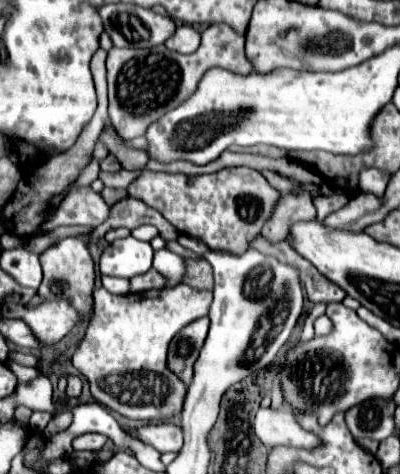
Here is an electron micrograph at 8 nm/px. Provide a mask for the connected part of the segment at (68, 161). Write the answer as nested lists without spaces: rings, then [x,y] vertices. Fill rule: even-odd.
[[[99,48],[99,50],[95,52],[93,60],[91,60],[91,72],[93,72],[95,90],[97,90],[97,96],[99,96],[99,108],[97,108],[97,112],[95,112],[91,124],[89,124],[89,126],[85,128],[85,132],[79,136],[77,146],[69,148],[69,150],[65,152],[65,156],[53,156],[53,160],[49,160],[43,168],[39,168],[39,174],[31,176],[29,182],[25,182],[25,180],[19,182],[17,190],[19,190],[21,194],[13,196],[13,198],[7,202],[7,206],[5,206],[3,214],[1,214],[1,222],[3,222],[3,226],[7,228],[7,232],[11,232],[11,234],[15,234],[15,236],[21,236],[21,238],[23,238],[23,236],[33,236],[33,234],[37,234],[37,228],[39,228],[39,224],[45,220],[45,214],[47,214],[47,208],[49,208],[49,206],[47,206],[49,196],[53,196],[53,194],[65,190],[69,184],[73,184],[73,182],[79,178],[79,174],[83,172],[83,168],[91,162],[91,148],[93,148],[93,142],[95,142],[93,138],[99,138],[99,132],[103,130],[103,124],[105,124],[105,118],[107,118],[105,56],[107,56],[107,52]]]

